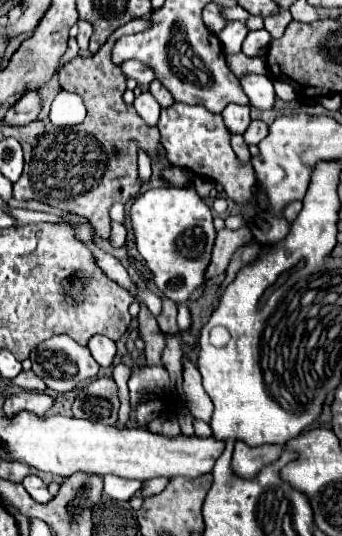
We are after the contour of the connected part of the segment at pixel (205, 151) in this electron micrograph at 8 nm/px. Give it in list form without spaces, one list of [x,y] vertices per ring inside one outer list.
[[[174,103],[168,109],[162,109],[160,121],[160,143],[176,167],[186,167],[202,177],[210,177],[216,183],[224,187],[230,199],[236,201],[248,201],[252,197],[252,187],[256,185],[256,175],[252,165],[240,165],[232,147],[230,147],[230,131],[226,129],[222,115],[210,113],[204,107],[198,105],[186,105],[186,103]]]

